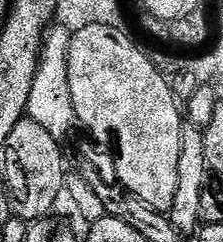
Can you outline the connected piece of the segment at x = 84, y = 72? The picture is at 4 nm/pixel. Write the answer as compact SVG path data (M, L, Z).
M102 24L89 25L86 28L80 28L78 31L71 33L70 47L68 48L68 86L72 88L74 117L81 125L83 122L94 133L96 141L110 142L114 138L115 144L118 145L118 155L114 158L115 171L113 170L113 173L116 175L116 178L116 173L118 173L119 179L117 178L117 181L120 183L121 189L127 194L134 194L140 200L144 200L144 204L148 204L148 208L156 208L157 210L168 212L172 208L172 200L176 197L176 164L180 160L184 114L180 109L179 99L174 97L174 91L168 78L165 78L154 67L153 60L126 33L127 31L125 29L117 30L116 28L105 27Z

